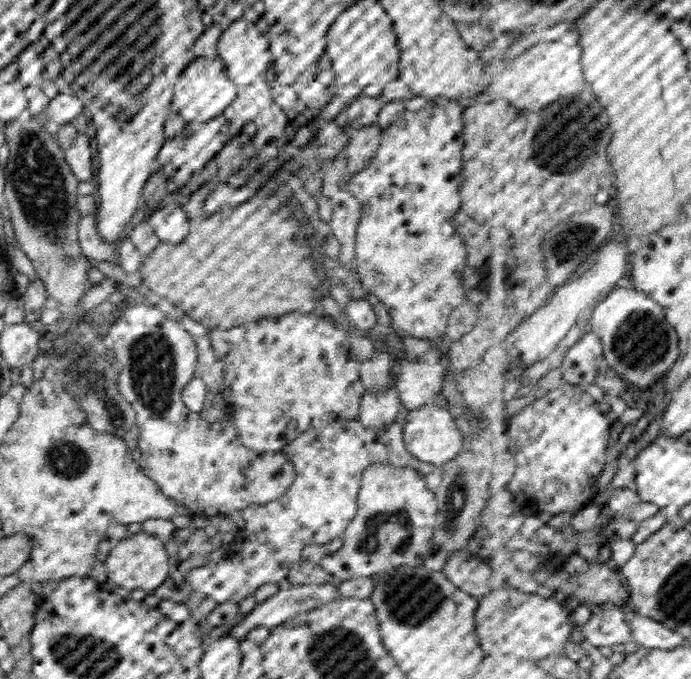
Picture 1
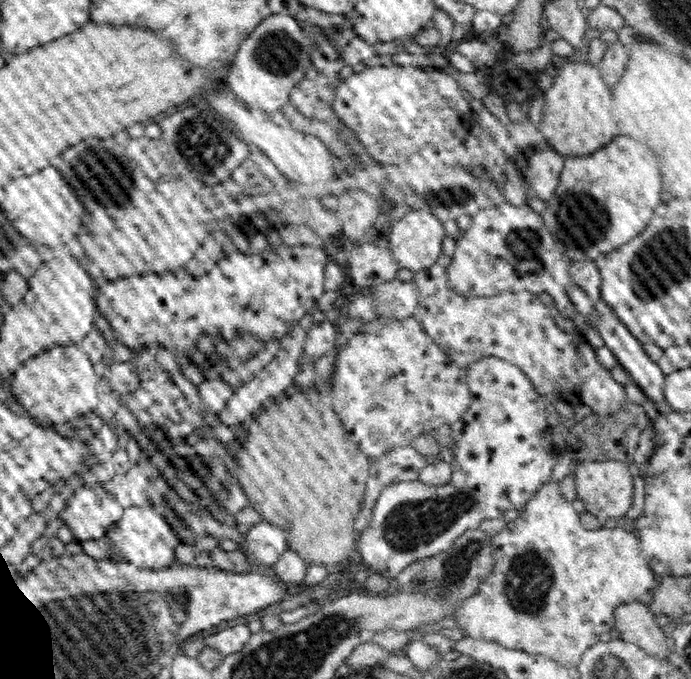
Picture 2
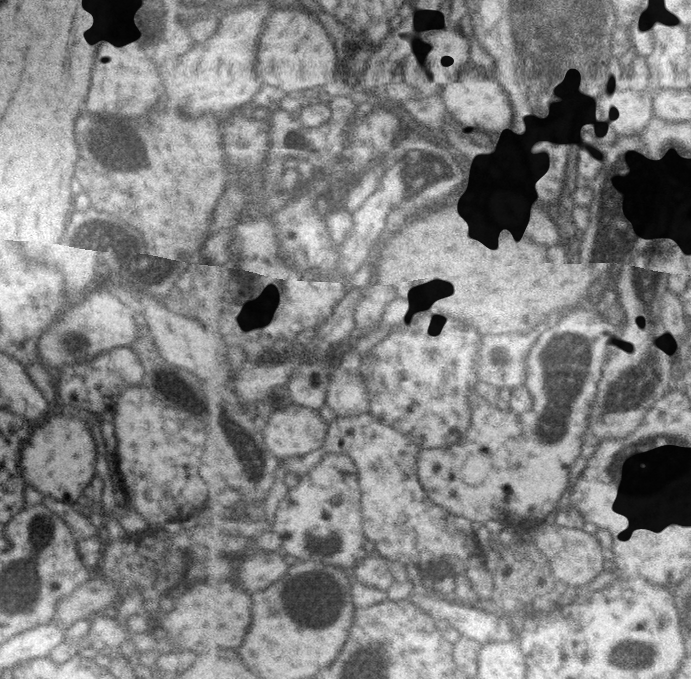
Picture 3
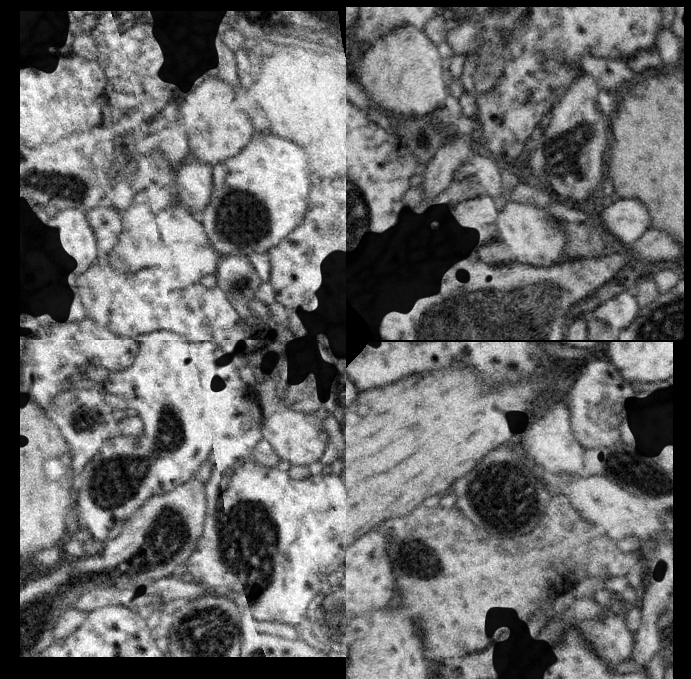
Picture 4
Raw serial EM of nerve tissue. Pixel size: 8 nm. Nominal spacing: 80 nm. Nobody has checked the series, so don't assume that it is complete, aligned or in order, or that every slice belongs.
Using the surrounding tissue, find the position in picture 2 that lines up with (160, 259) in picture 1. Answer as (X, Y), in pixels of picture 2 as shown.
(309, 538)

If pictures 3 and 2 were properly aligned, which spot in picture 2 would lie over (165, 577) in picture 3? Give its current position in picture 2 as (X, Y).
(527, 88)

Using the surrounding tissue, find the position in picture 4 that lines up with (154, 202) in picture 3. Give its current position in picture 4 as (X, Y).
(475, 565)

